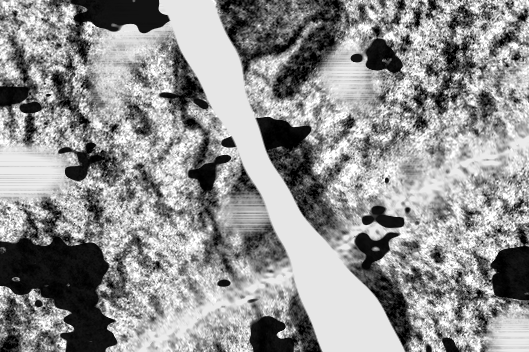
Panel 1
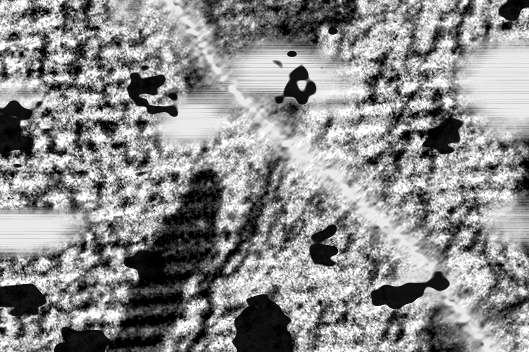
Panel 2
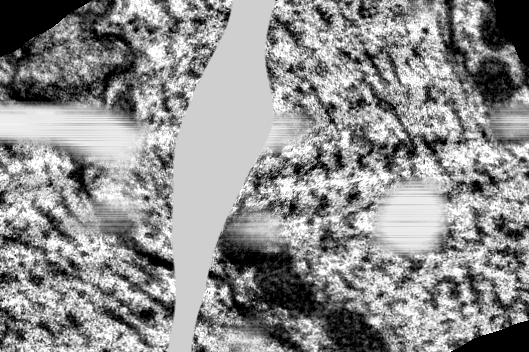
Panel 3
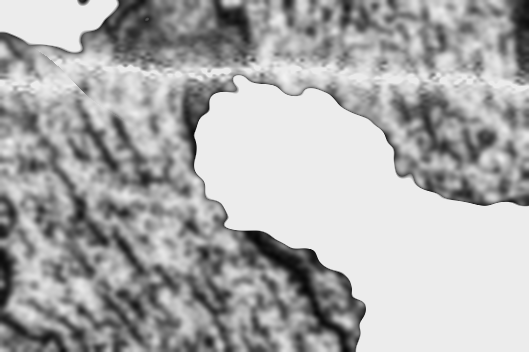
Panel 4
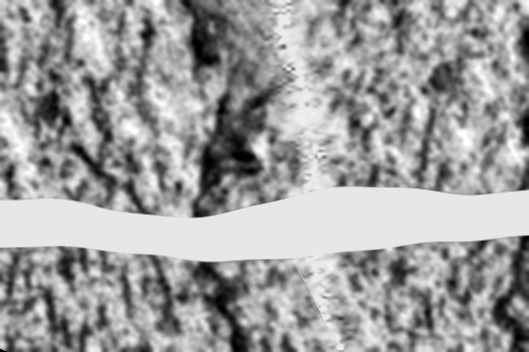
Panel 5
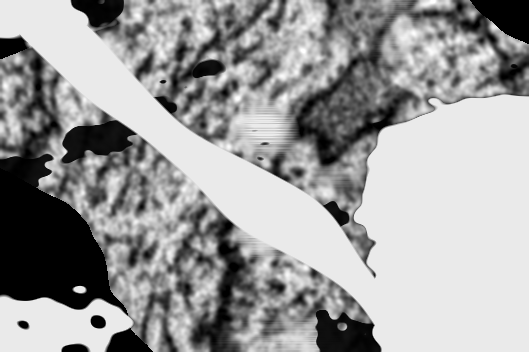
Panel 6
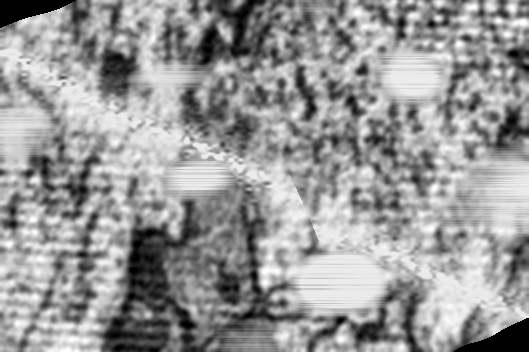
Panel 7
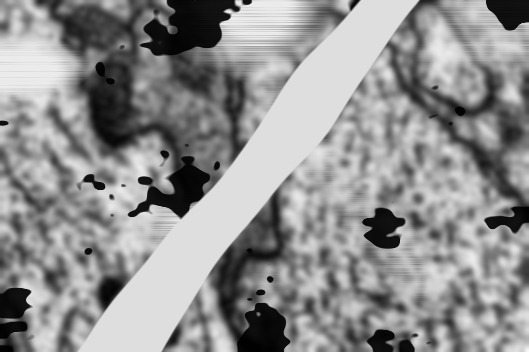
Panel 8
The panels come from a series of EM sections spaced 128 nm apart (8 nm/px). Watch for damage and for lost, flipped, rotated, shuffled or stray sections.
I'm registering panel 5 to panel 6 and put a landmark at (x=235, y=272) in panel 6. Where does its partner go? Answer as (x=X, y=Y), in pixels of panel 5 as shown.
(x=230, y=340)

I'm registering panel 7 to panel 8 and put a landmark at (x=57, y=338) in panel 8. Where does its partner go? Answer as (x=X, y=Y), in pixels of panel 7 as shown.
(x=54, y=37)

